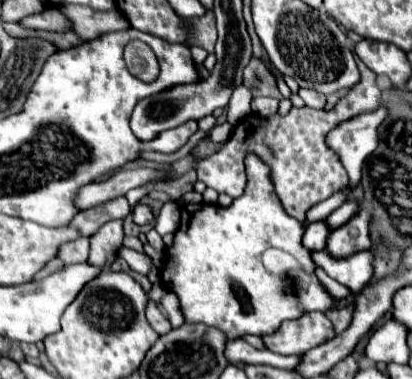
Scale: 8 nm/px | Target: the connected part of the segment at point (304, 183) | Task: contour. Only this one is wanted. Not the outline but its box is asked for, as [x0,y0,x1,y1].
[196,60,380,222]

